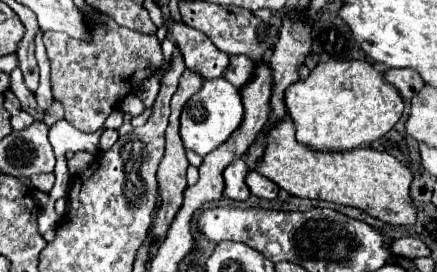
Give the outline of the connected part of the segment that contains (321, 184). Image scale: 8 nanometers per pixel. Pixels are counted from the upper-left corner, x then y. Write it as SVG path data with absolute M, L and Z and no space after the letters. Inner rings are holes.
M284 118L280 124L276 124L272 130L266 134L268 146L264 160L256 168L262 176L270 178L276 182L282 190L298 196L298 198L318 198L326 200L332 204L340 206L354 206L360 208L362 212L370 214L376 220L382 220L390 226L410 226L416 222L416 206L412 204L410 198L410 182L412 182L412 172L398 162L394 156L386 152L378 152L372 148L358 148L358 150L348 150L348 152L314 152L306 148L304 144L298 144L294 138L294 124L290 118Z

